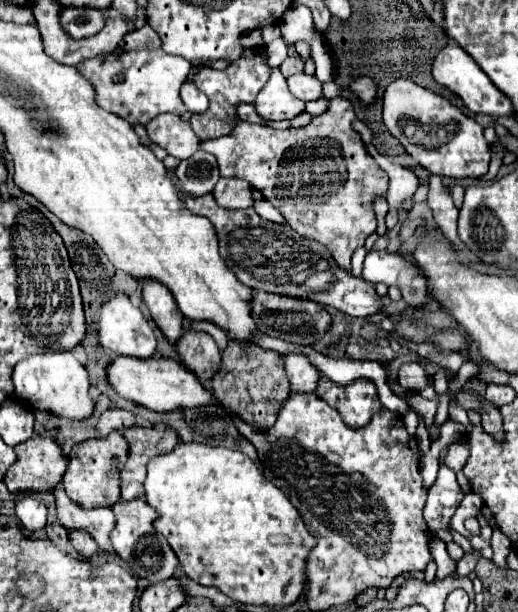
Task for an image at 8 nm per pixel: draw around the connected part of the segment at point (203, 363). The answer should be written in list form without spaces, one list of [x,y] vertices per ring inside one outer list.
[[[186,328],[180,336],[180,340],[176,342],[176,350],[180,360],[188,362],[188,368],[198,376],[198,380],[208,380],[212,378],[212,374],[216,372],[218,366],[218,354],[214,350],[212,338],[206,332],[196,332],[200,338],[190,340],[190,328]]]

